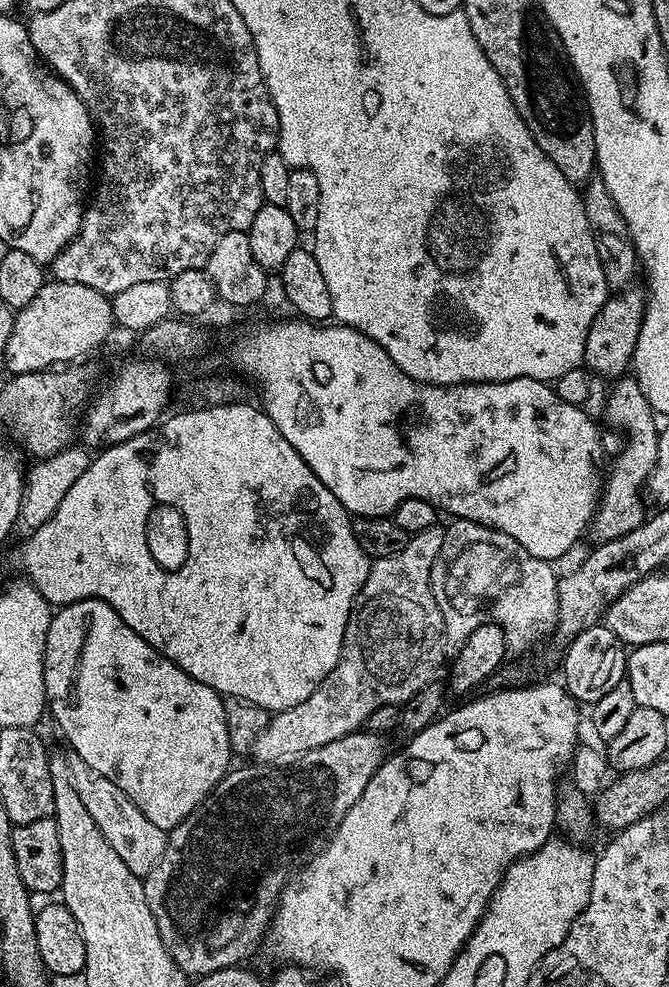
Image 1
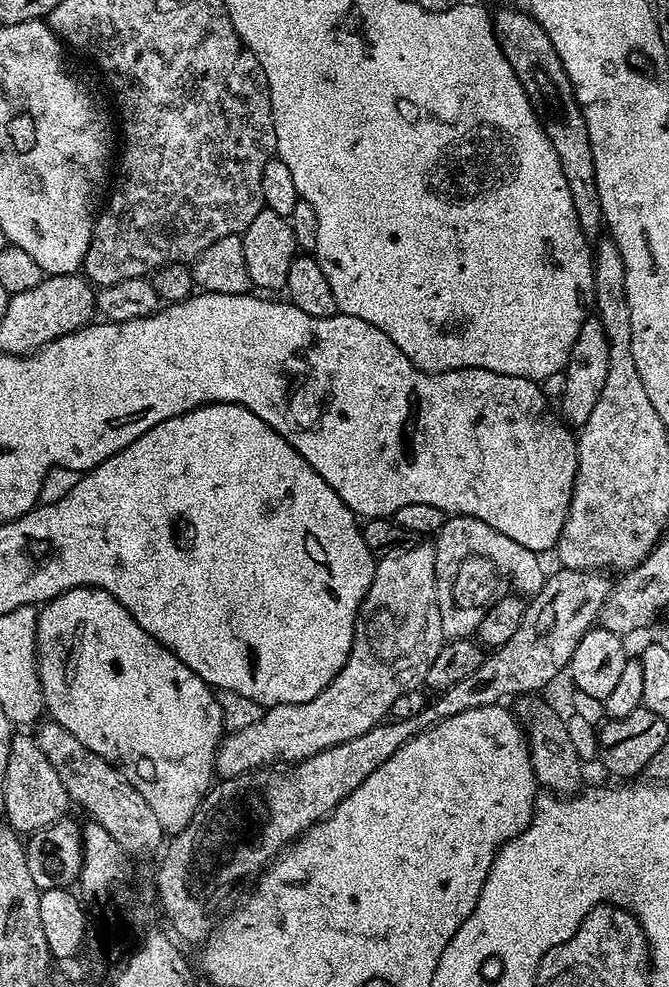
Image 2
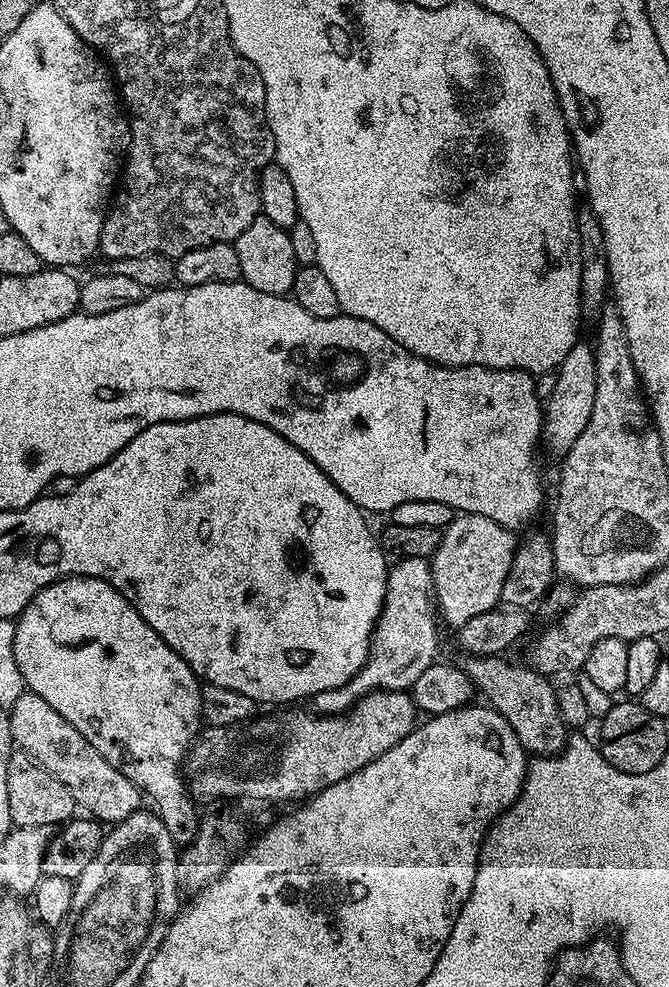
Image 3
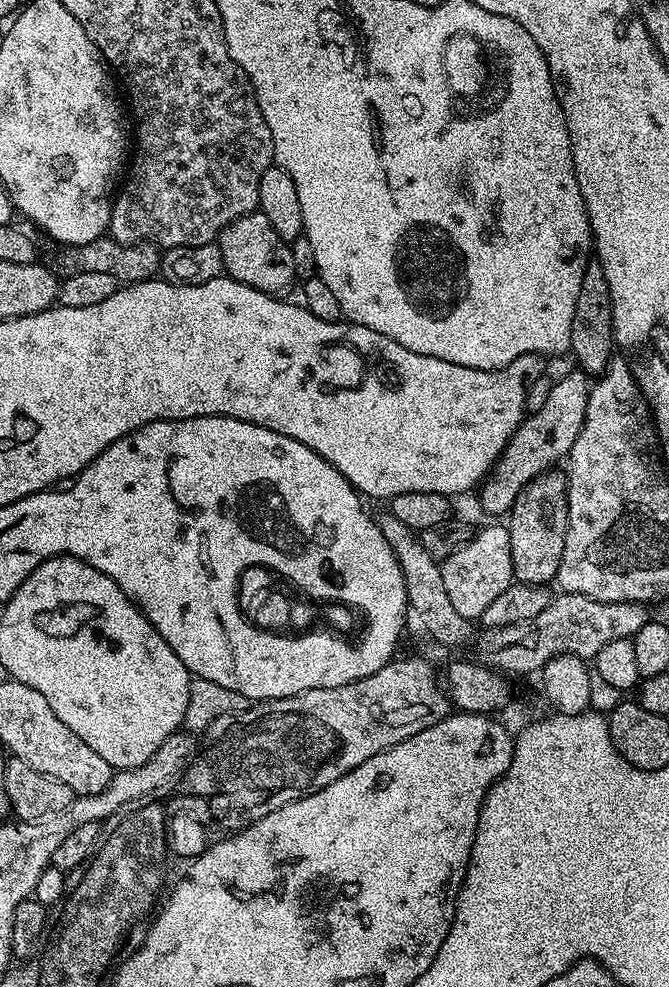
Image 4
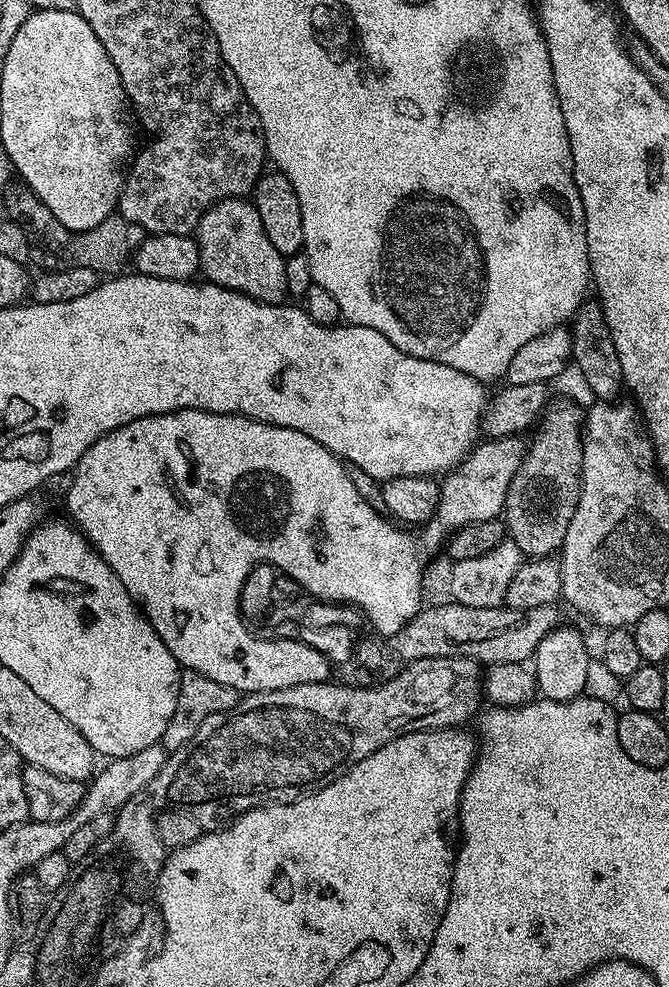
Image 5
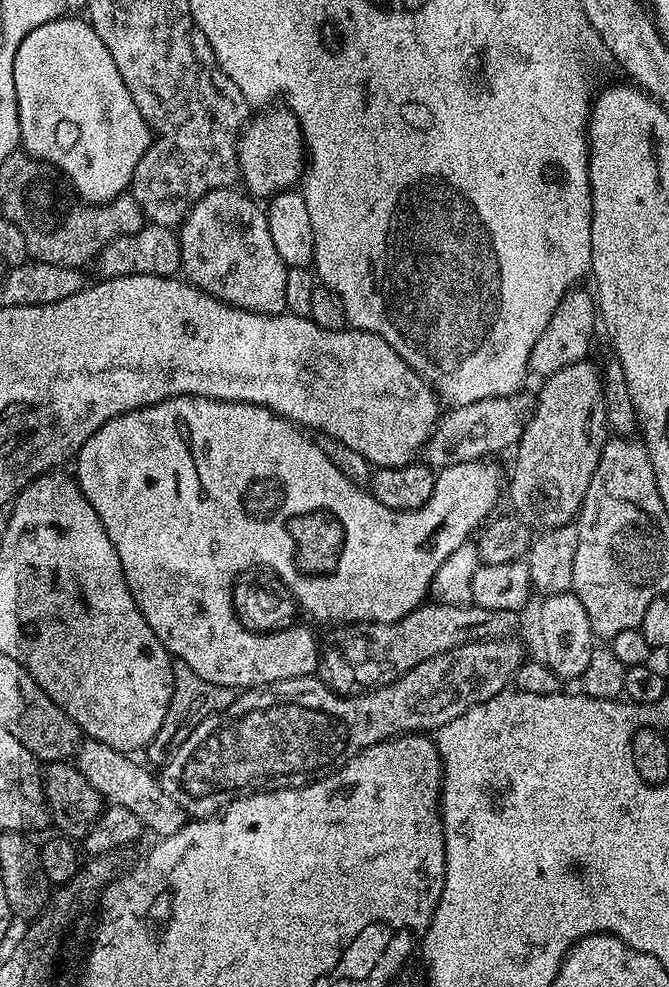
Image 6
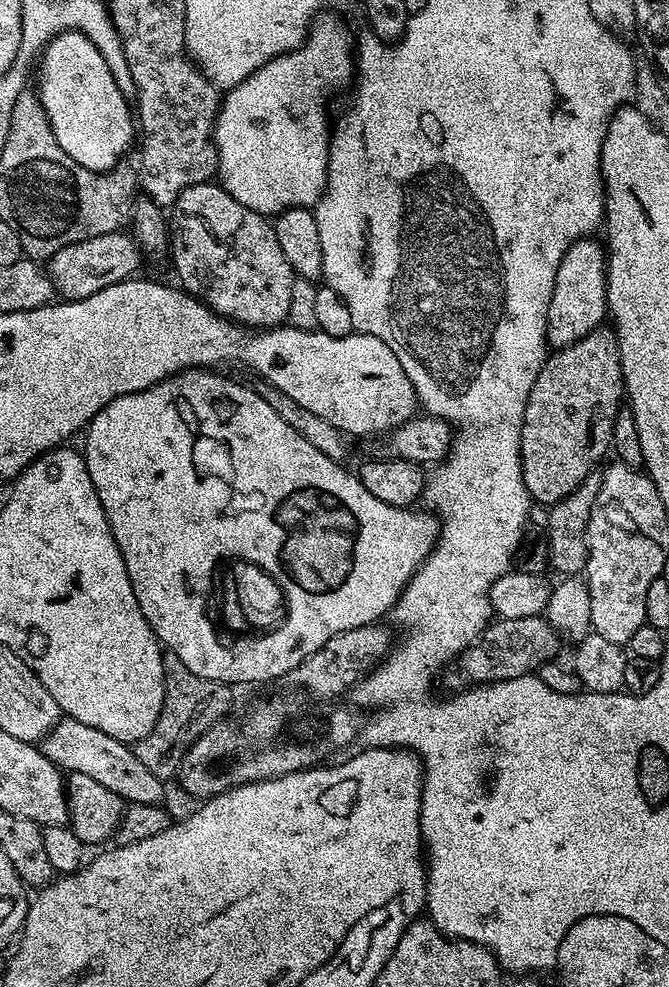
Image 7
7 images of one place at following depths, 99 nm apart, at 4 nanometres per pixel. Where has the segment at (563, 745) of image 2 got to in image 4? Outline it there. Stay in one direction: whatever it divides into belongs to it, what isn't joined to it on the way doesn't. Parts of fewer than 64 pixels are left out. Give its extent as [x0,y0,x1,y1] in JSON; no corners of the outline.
[375,510,473,646]

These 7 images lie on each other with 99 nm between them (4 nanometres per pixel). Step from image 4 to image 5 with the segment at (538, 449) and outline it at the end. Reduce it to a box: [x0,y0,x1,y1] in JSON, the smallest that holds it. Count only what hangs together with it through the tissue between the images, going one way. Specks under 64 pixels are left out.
[430,436,526,545]

